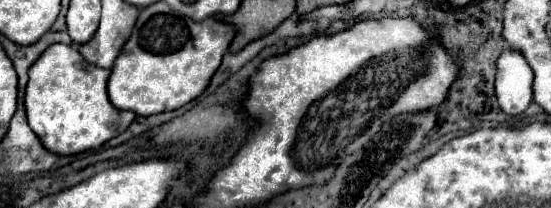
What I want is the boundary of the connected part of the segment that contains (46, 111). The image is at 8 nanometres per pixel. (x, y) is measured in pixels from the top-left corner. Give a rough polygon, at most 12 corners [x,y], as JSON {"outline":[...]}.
{"outline":[[73,45],[29,69],[29,127],[57,155],[121,135],[135,119],[107,97],[109,71]]}

